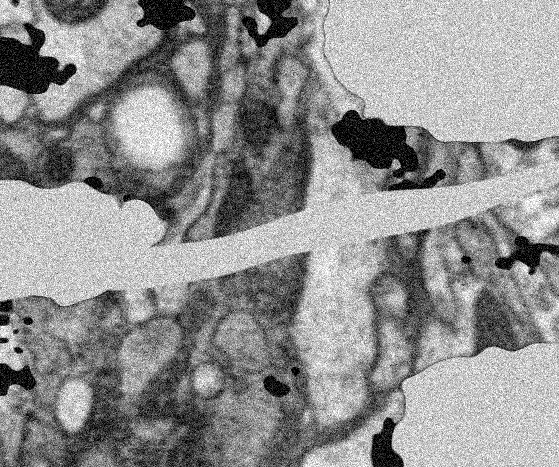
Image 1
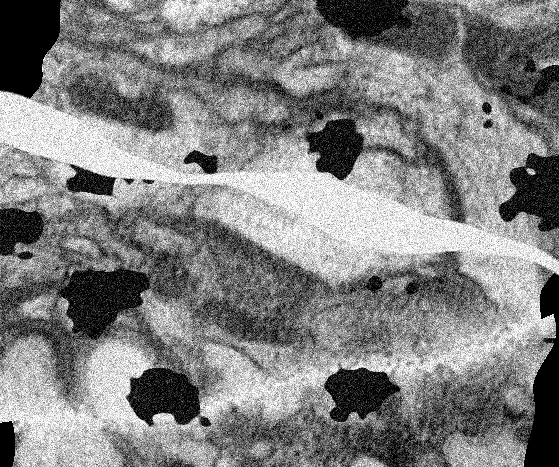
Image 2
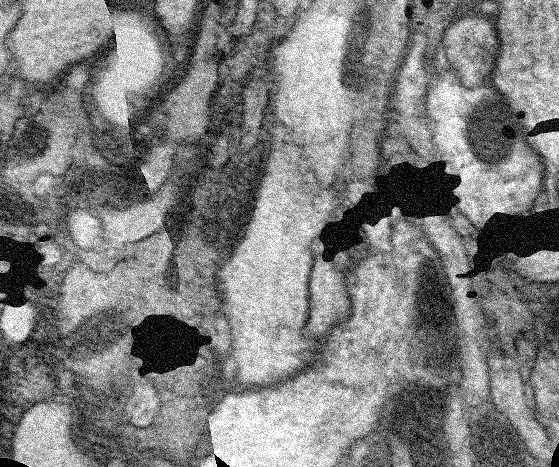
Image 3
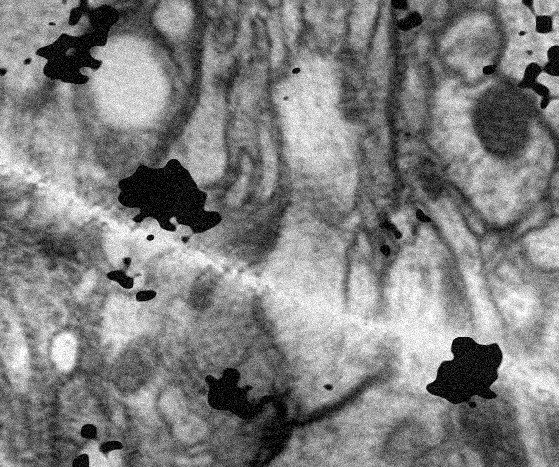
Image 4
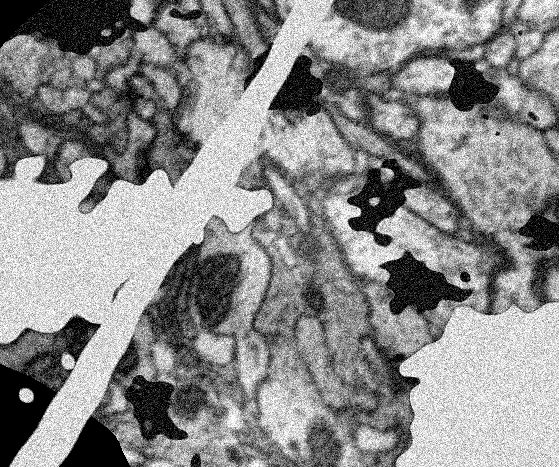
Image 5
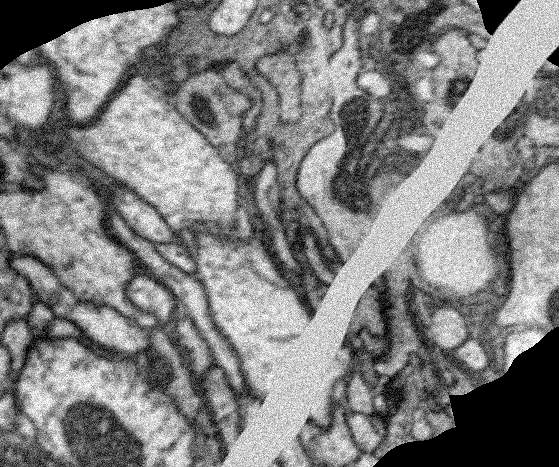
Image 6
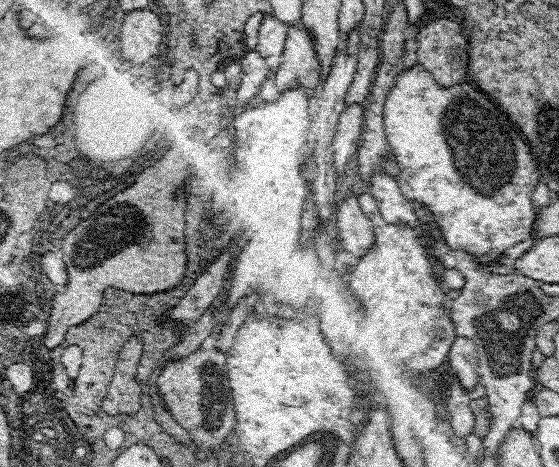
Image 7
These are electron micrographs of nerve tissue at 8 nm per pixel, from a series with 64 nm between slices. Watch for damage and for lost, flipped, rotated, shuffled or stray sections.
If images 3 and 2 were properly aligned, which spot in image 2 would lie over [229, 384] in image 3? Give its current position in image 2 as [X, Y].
[448, 270]

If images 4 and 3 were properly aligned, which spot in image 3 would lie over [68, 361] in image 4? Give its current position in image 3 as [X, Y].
[19, 330]

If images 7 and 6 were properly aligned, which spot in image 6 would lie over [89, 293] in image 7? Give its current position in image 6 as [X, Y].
[340, 82]

